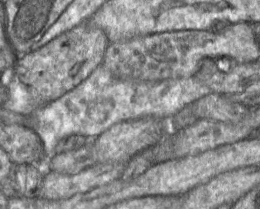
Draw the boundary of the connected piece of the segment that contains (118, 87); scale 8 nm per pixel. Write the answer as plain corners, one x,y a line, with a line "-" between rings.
102,64
72,90
59,99
38,107
28,119
28,127
43,143
46,161
55,156
58,142
70,135
95,139
112,125
143,117
170,119
178,111
210,93
194,76
161,81
122,80

